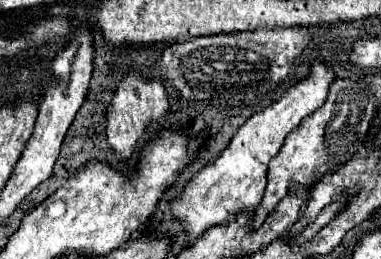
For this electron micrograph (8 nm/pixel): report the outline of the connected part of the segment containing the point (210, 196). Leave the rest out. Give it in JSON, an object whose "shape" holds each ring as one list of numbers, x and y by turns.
{"shape":[[315,60,311,64,311,74,307,78,287,88,285,94,277,102,253,114,237,130,237,134,229,142,229,146,223,150,223,154,215,160,215,164,205,166,195,178,191,178,181,198,171,204,173,214,185,222,191,242,197,240,207,228,223,224,223,222,231,222,245,208,259,206,263,198,263,190,267,186,267,168,269,168,271,158,279,152,287,134,299,128,305,116,313,114,317,108,321,108,321,104,325,104,327,90,333,80,335,80,335,74,321,60]]}

